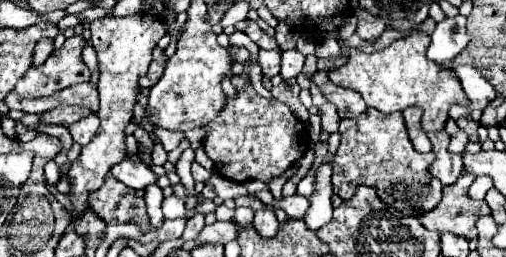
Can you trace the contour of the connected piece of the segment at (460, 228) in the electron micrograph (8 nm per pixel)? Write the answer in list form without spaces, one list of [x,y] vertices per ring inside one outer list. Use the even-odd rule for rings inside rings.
[[[462,169],[462,175],[454,185],[444,187],[444,197],[432,213],[420,215],[420,223],[438,233],[454,233],[458,237],[476,239],[476,221],[482,215],[490,215],[490,207],[484,201],[474,201],[468,197],[468,187],[472,185],[474,175]]]

